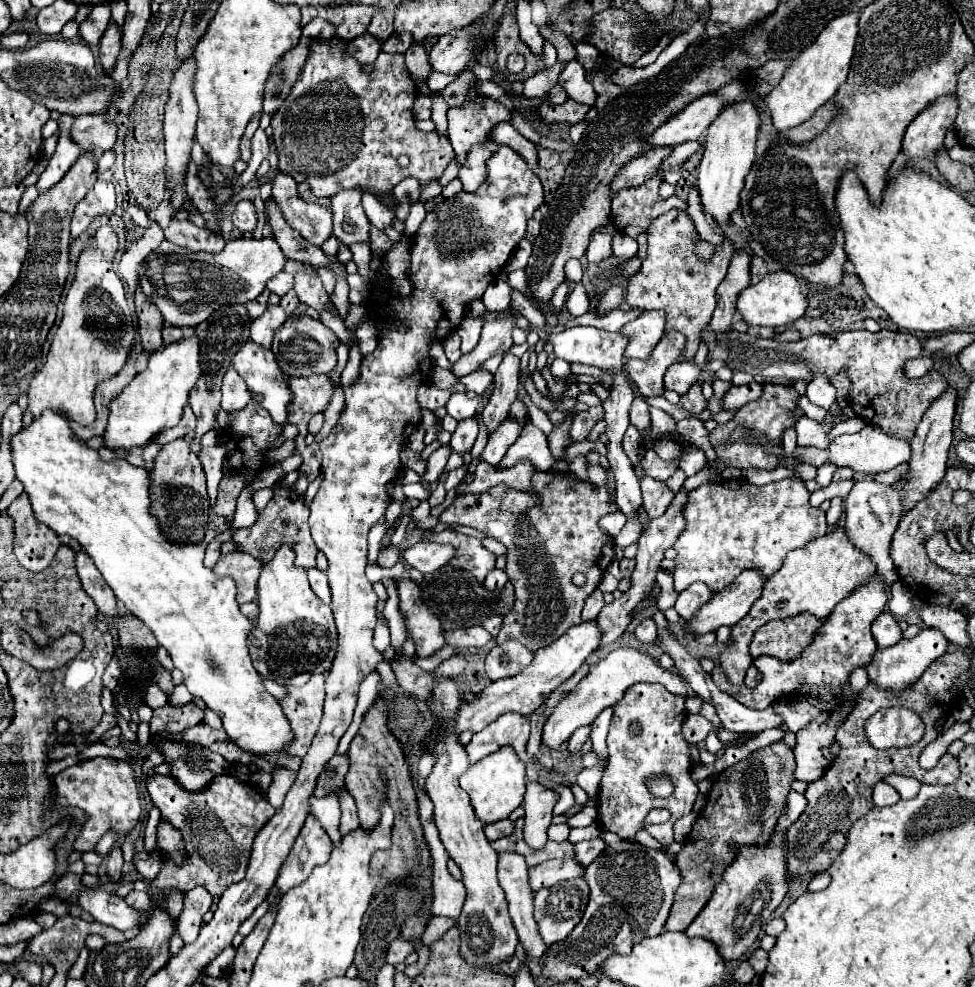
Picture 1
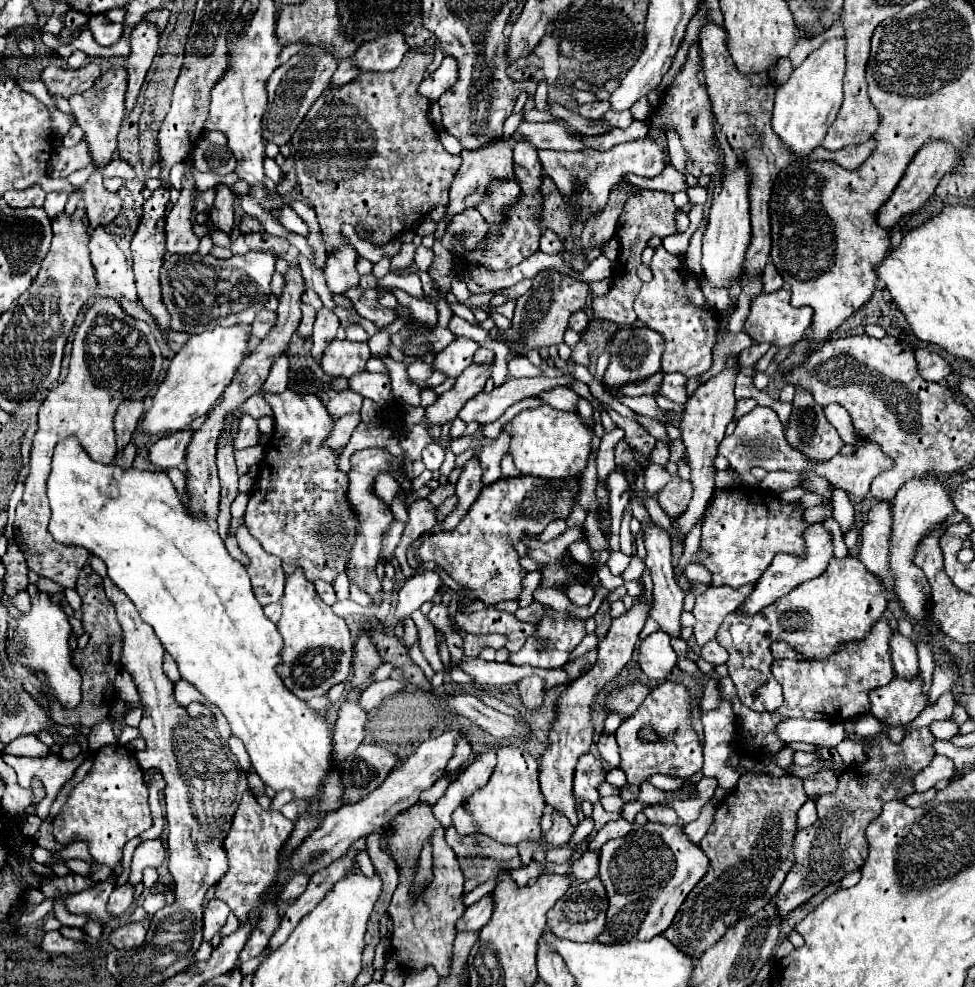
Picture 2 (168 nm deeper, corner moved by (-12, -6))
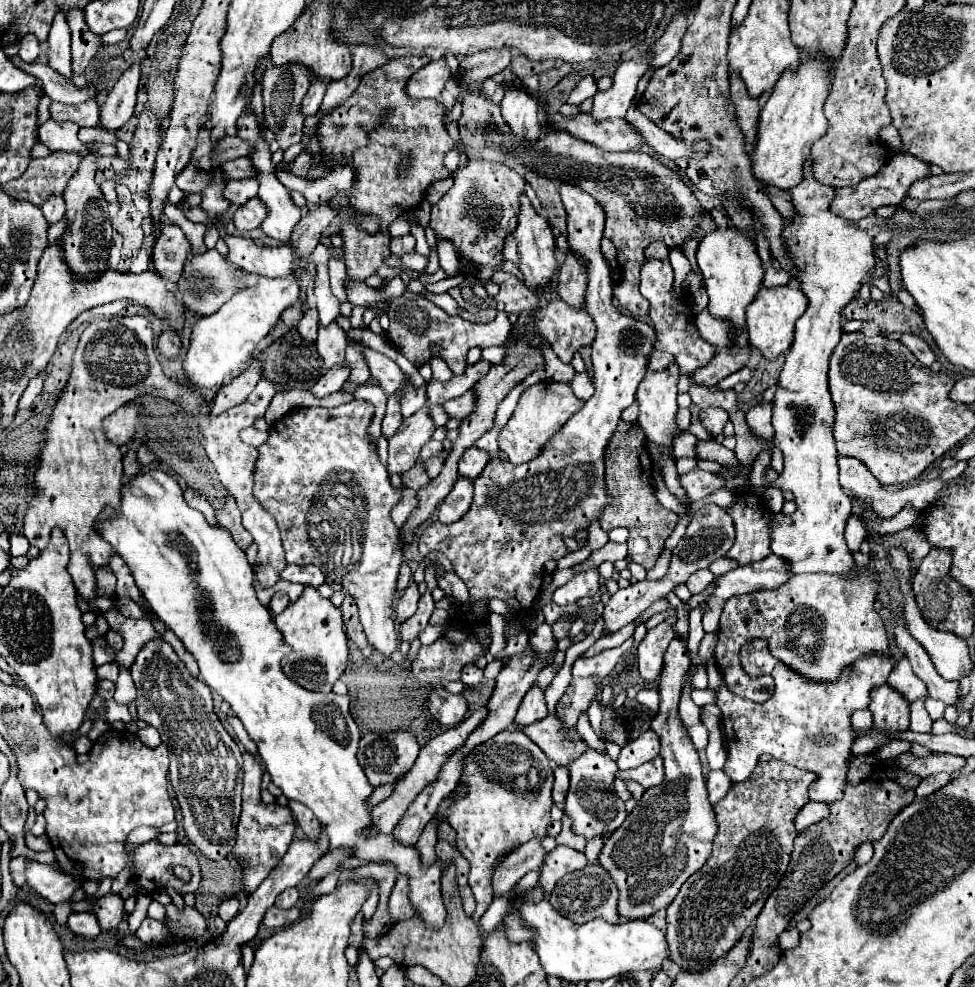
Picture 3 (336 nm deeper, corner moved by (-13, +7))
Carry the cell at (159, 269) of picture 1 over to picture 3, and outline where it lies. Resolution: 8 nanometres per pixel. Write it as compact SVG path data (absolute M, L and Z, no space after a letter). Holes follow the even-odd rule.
M207 249L205 253L191 255L177 283L177 293L181 295L181 303L185 311L201 317L207 317L219 311L219 307L223 307L223 303L231 299L235 293L239 293L241 289L245 289L245 271L235 263L231 263L229 259L221 257L217 249Z

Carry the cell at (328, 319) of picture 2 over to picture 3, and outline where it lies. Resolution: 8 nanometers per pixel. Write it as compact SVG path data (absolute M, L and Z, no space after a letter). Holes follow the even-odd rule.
M337 323L319 325L317 335L317 351L325 361L325 367L333 367L337 363L345 361L345 347L347 347L347 335Z

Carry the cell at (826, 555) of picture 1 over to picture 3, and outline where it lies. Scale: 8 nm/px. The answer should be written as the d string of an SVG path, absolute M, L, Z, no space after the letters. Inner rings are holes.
M867 567L855 569L855 577L829 573L795 575L777 589L735 595L725 603L715 661L725 677L725 683L731 685L735 695L763 703L774 693L772 677L751 677L741 667L739 651L755 639L765 639L773 657L781 659L789 667L795 667L795 671L807 675L809 679L835 679L843 667L849 667L857 659L889 651L883 621L873 607L879 583Z

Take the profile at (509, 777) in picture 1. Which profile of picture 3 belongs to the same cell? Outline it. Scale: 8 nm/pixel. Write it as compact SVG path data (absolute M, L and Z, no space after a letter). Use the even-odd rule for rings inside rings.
M507 727L489 741L491 745L487 747L487 751L483 743L465 759L461 781L469 785L469 793L459 801L451 801L451 797L445 797L437 809L437 815L445 817L445 821L449 821L451 827L457 831L457 847L471 863L469 887L477 901L477 909L471 919L477 923L477 927L481 927L479 921L493 899L491 869L497 857L517 849L519 845L535 837L545 837L549 811L553 805L553 771L547 755L517 727Z

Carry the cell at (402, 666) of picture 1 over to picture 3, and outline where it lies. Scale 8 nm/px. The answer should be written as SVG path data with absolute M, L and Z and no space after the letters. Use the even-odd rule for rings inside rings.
M551 715L531 725L525 725L521 731L533 743L537 743L543 749L543 753L557 765L569 765L571 759L575 759L575 755L581 755L587 749L587 743L581 737L575 739L575 743L567 743L567 739L559 735L559 719Z

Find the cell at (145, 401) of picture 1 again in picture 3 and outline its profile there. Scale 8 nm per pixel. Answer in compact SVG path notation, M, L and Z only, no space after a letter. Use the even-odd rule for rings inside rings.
M289 275L289 277L277 277L277 279L261 277L255 287L247 287L247 289L239 291L239 295L235 295L233 299L229 299L217 313L199 319L193 325L191 341L189 341L189 347L187 347L187 355L183 359L183 373L185 373L187 385L197 387L197 389L215 389L215 387L221 387L225 379L229 379L233 373L237 373L241 369L241 365L245 365L251 359L251 355L257 349L259 341L279 321L281 311L287 309L287 307L291 307L291 305L303 305L303 303L299 303L299 285L297 285L297 281L295 281L293 275Z

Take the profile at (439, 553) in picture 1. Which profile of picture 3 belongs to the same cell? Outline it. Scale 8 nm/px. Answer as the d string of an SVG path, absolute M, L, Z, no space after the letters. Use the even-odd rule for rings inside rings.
M411 583L403 593L401 597L397 599L395 603L395 617L397 621L405 621L407 617L411 617L415 611L417 611L417 601L419 601L421 593L419 593L419 587L415 583Z

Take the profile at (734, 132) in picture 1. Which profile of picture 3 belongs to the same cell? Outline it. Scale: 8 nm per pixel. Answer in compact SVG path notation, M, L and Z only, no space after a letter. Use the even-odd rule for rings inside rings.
M737 227L721 229L707 233L697 249L697 263L705 275L705 289L709 293L709 311L717 317L727 317L735 327L735 339L743 333L745 327L745 309L759 291L763 279L763 265L755 249L755 239L743 233Z

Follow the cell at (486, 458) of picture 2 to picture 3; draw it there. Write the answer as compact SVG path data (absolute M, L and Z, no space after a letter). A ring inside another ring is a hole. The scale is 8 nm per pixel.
M469 447L465 451L465 455L461 457L461 461L459 461L459 475L469 477L469 479L475 479L487 467L487 463L491 461L491 457L495 457L495 455L491 455L485 449Z

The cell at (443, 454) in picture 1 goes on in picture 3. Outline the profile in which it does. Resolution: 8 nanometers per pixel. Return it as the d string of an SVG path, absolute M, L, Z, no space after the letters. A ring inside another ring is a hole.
M351 401L347 405L339 405L335 409L327 409L327 407L297 407L289 413L285 413L277 425L271 425L269 429L269 439L257 449L259 451L259 457L257 457L257 469L255 469L255 487L253 487L253 495L255 499L261 503L261 507L277 521L277 527L281 531L281 541L283 541L283 549L285 549L285 559L287 563L295 563L295 565L305 565L305 563L311 563L311 565L317 565L325 577L329 581L335 581L335 583L341 583L343 589L349 591L349 595L355 599L357 607L359 607L359 619L361 619L361 625L365 629L365 635L369 639L369 643L379 651L383 653L385 657L391 657L393 651L397 649L399 645L399 629L397 629L397 623L395 623L395 613L393 613L393 601L397 599L397 573L399 573L399 567L403 563L403 541L401 541L401 533L399 529L393 525L391 521L391 509L395 507L395 503L401 501L401 493L405 487L399 487L395 489L389 481L389 473L387 469L379 463L379 457L377 457L377 445L371 441L371 437L367 435L367 427L371 423L371 417L373 417L373 405L367 403L367 401Z

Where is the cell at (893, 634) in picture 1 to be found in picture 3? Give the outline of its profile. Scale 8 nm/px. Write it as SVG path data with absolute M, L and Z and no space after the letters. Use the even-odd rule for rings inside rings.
M901 657L901 661L897 663L897 667L891 671L887 683L897 689L899 693L903 693L909 701L915 701L923 695L927 695L927 689L925 689L925 683L913 673L913 667L909 663L907 657Z

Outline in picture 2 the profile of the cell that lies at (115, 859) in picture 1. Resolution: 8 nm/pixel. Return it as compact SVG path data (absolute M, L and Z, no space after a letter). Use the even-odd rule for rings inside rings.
M124 884L124 886L118 886L112 894L110 894L110 900L108 900L108 910L112 916L122 916L128 912L130 904L132 904L132 896L134 896L134 888Z

